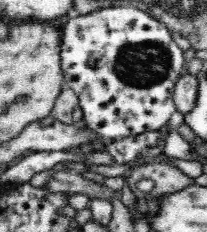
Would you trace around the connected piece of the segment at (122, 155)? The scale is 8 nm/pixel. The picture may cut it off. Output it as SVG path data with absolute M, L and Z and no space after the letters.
M152 131L132 137L119 138L117 141L114 140L110 146L103 149L110 154L113 164L122 166L122 164L134 160L136 154L147 147L154 147L156 144L161 143L162 148L166 140L165 137L166 136L160 134L159 131Z

